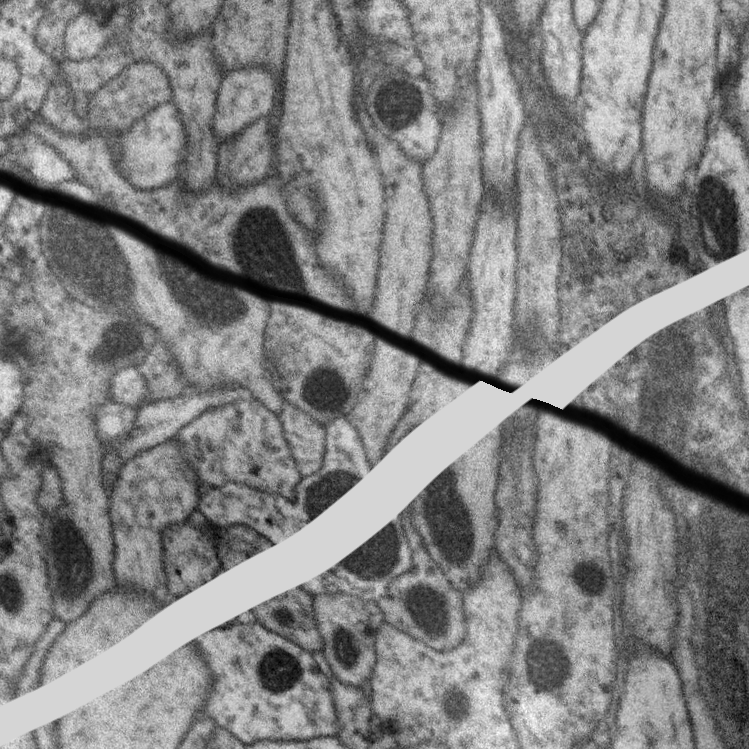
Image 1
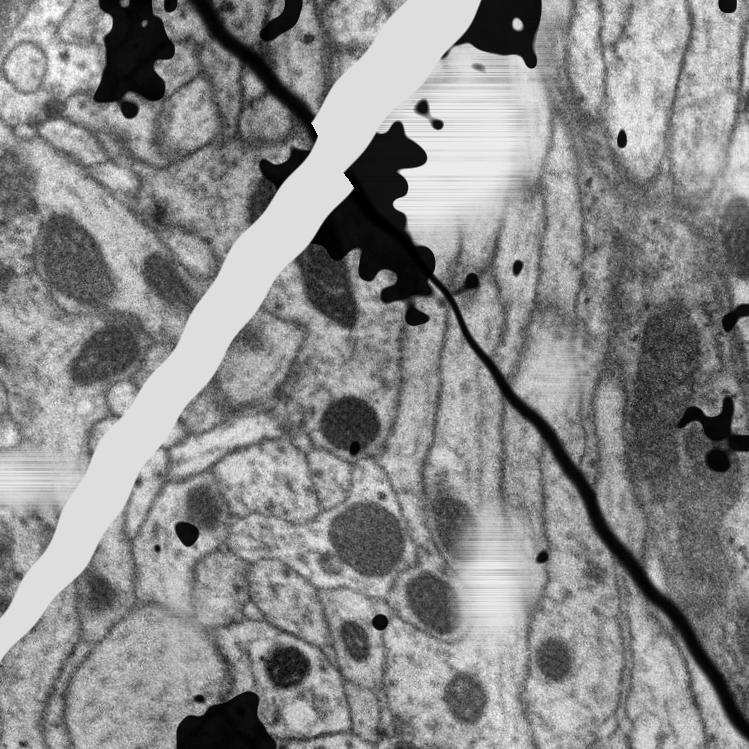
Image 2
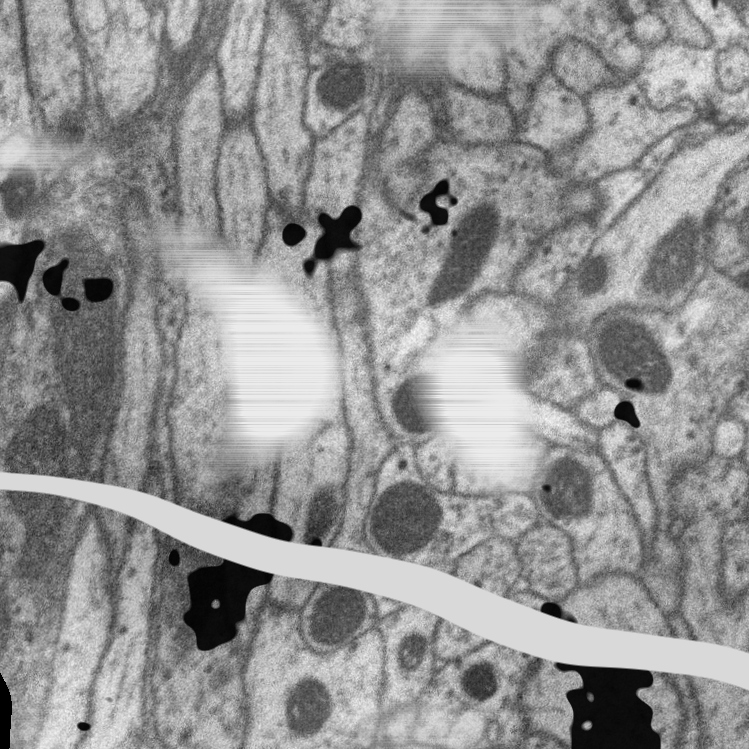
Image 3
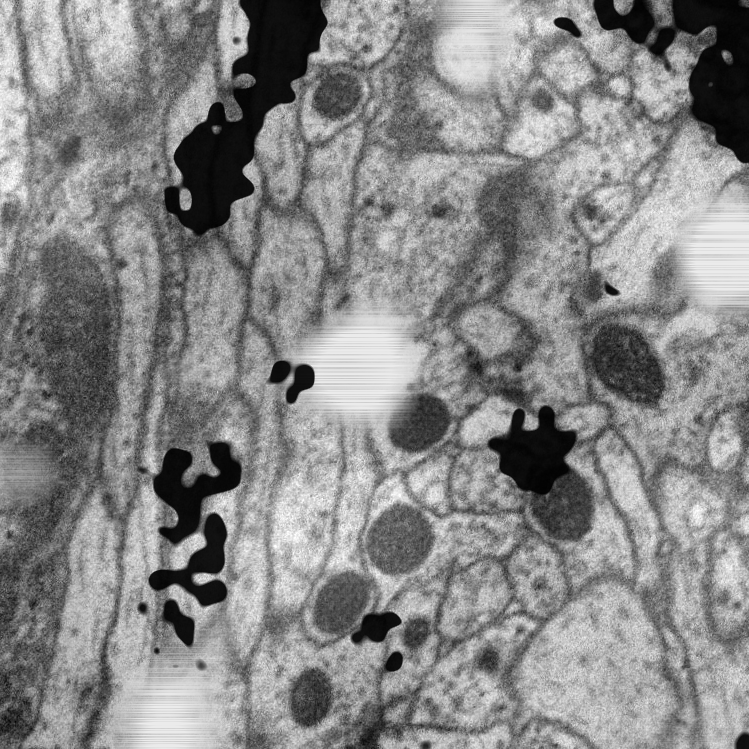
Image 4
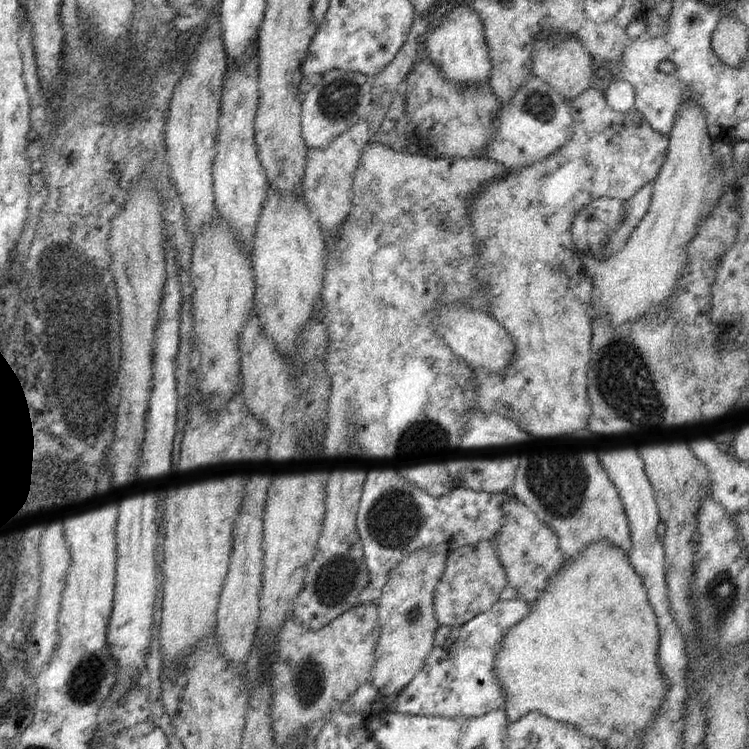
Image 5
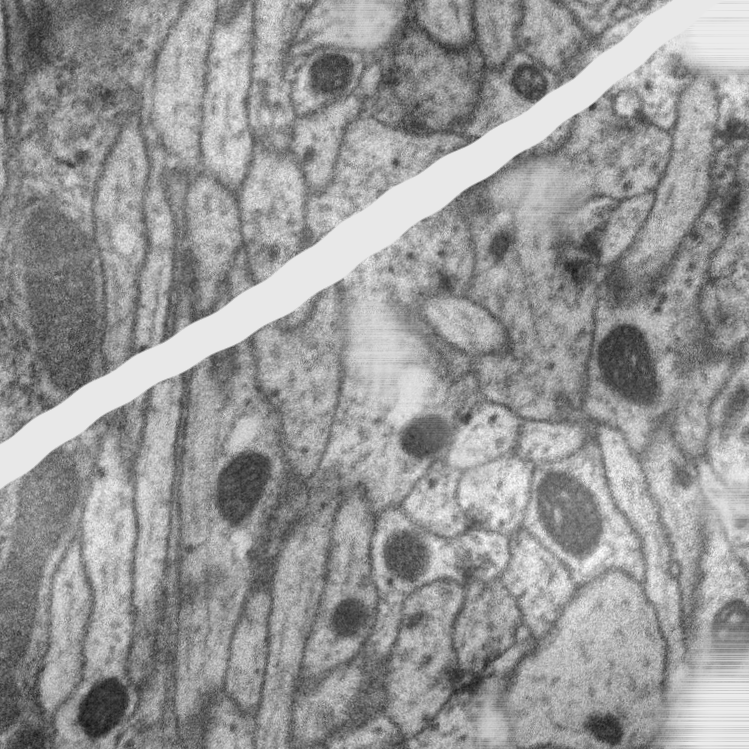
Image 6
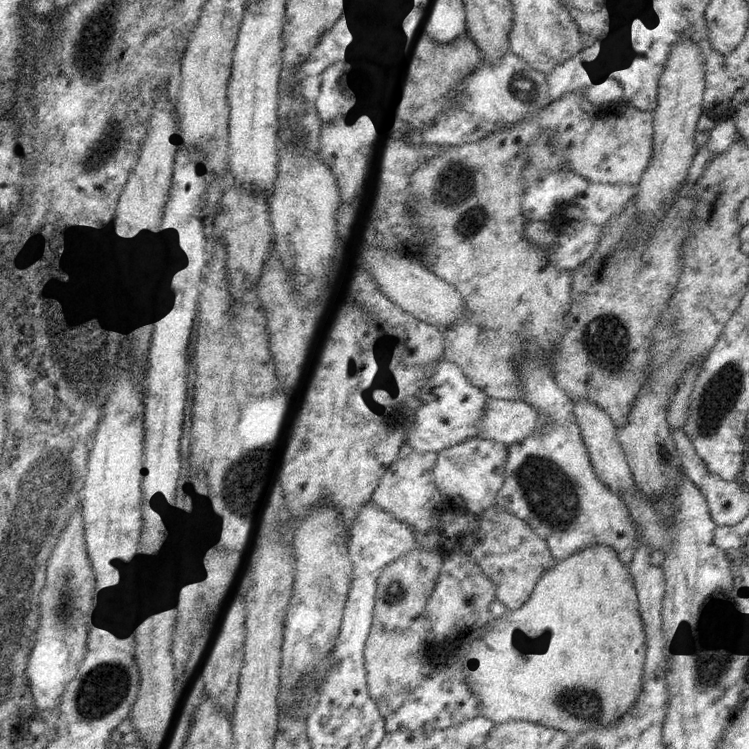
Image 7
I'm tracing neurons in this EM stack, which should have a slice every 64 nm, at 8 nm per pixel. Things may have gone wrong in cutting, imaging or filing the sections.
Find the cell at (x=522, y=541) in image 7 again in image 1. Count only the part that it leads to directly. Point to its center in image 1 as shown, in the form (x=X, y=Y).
(x=190, y=562)

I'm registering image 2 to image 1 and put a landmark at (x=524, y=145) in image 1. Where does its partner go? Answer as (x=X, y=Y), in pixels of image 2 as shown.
(x=549, y=171)

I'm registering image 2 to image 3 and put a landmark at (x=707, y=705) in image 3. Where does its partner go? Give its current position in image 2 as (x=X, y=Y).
(x=48, y=693)

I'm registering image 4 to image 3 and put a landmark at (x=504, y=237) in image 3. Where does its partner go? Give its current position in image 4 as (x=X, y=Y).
(x=500, y=254)

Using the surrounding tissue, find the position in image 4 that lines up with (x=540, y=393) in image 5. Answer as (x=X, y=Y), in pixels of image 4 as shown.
(x=536, y=370)

